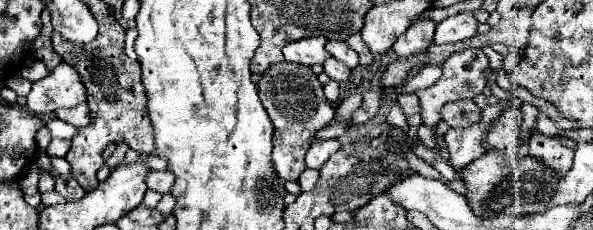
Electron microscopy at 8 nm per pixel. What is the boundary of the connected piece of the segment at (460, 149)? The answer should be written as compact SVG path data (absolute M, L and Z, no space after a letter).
M488 103L482 109L482 119L466 129L448 129L448 133L444 135L446 143L448 143L448 151L450 151L450 161L456 167L466 167L468 163L472 163L474 159L482 157L486 153L486 145L484 145L484 135L488 133L492 121L506 109L506 103Z

